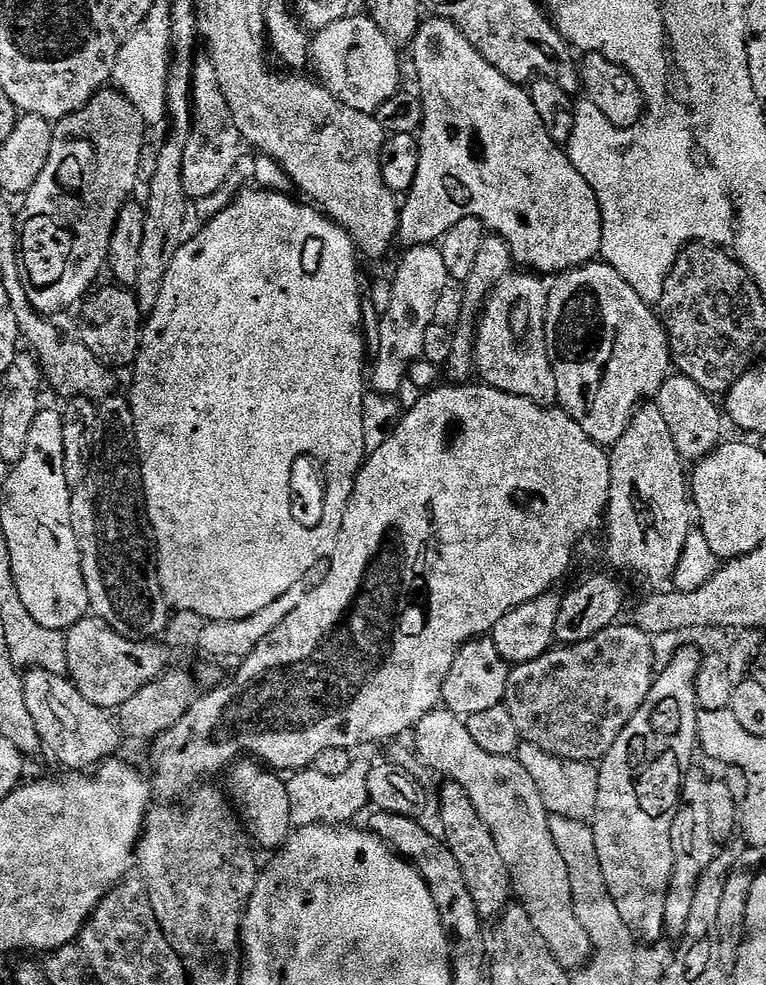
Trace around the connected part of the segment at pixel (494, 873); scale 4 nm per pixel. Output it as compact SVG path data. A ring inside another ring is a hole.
M447 786L440 792L440 824L444 827L443 843L448 852L458 862L462 874L466 878L466 886L474 898L476 912L482 918L499 917L510 903L510 873L498 854L496 839L490 834L488 827L482 822L478 810L470 802L470 798L461 788Z

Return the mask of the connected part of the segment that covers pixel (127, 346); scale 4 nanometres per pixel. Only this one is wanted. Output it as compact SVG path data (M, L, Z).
M97 287L83 301L84 325L80 328L81 337L79 336L79 339L88 352L94 354L96 360L101 360L113 370L119 370L119 368L126 367L127 364L129 367L135 363L136 345L142 325L142 309L140 301L127 287L113 287Z

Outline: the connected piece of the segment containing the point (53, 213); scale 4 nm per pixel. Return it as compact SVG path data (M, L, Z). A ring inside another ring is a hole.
M127 115L112 116L109 120L100 116L93 118L92 124L100 135L96 149L92 149L88 140L72 140L65 148L53 147L48 165L23 201L24 216L28 221L25 224L23 221L18 236L18 264L21 269L24 267L24 280L28 283L27 303L41 314L60 312L71 304L79 305L97 283L96 275L109 259L113 225L121 215L124 199L132 192L132 183L140 168L138 120L135 115ZM64 159L76 159L84 171L85 182L92 187L92 192L86 193L84 201L76 208L80 228L60 228L64 224L64 208L60 205L60 184L56 175Z

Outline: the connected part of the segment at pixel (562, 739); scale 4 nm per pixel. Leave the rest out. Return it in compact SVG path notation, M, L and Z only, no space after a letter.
M620 622L594 634L594 638L586 638L586 642L556 646L536 660L515 665L508 673L503 707L508 709L521 741L538 746L538 750L563 760L583 764L603 760L610 746L614 746L618 734L622 734L630 718L634 718L650 694L654 679L652 644L645 632L629 623Z

